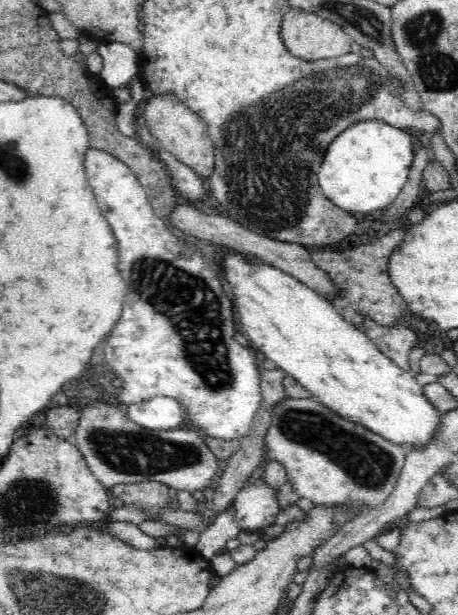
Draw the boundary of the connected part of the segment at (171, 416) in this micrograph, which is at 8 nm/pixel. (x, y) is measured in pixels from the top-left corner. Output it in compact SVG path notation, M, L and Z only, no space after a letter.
M155 396L124 409L129 420L147 430L175 430L188 425L187 412L175 398Z

